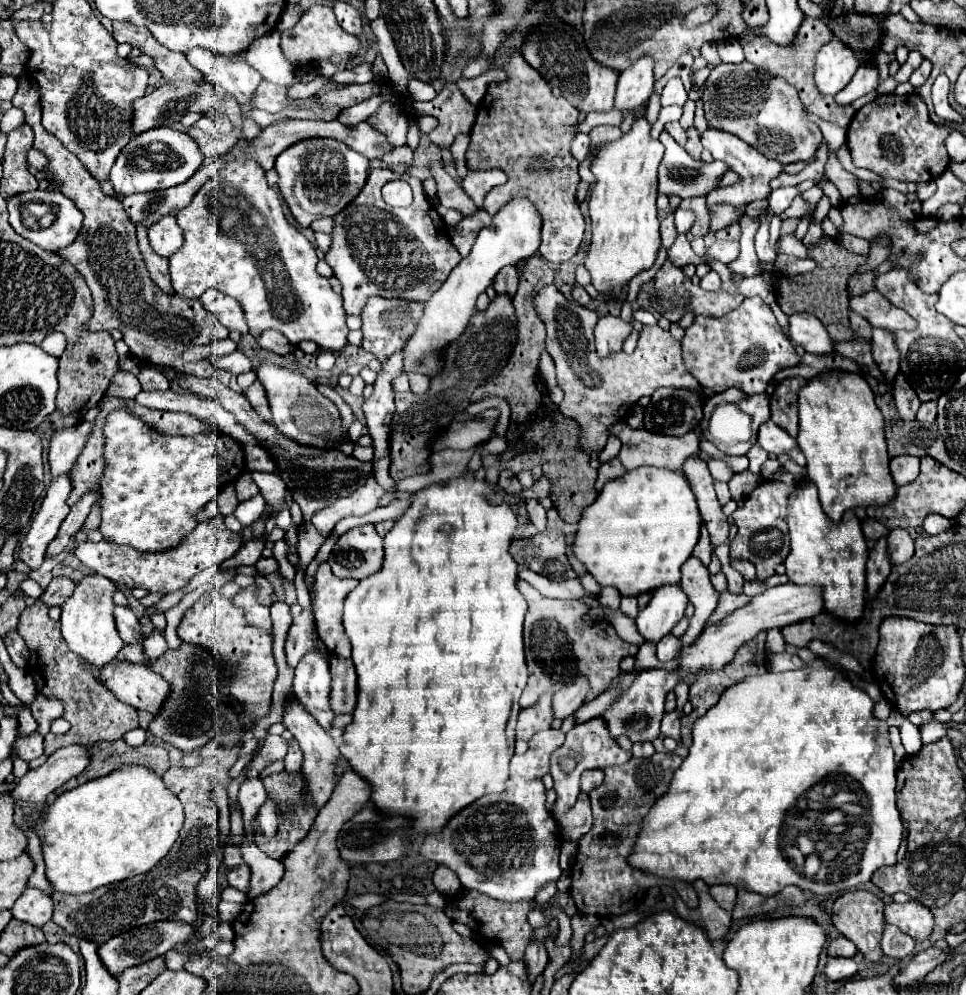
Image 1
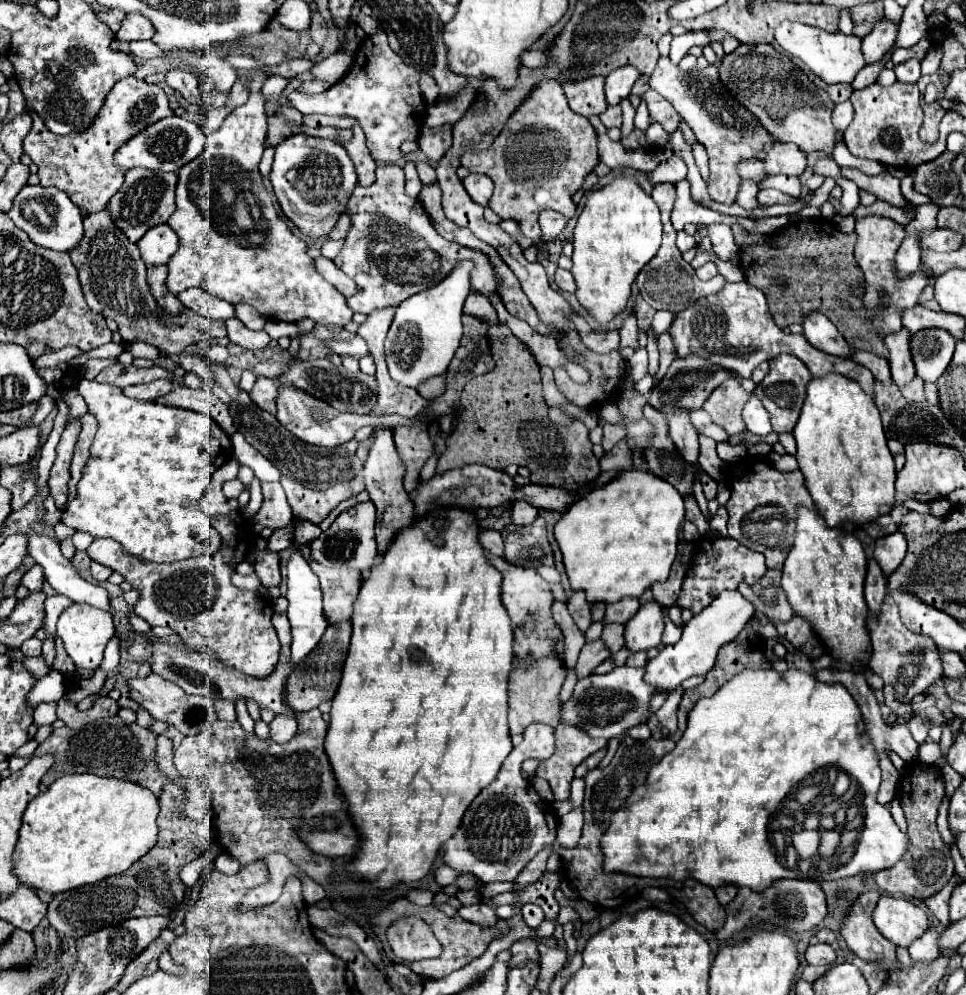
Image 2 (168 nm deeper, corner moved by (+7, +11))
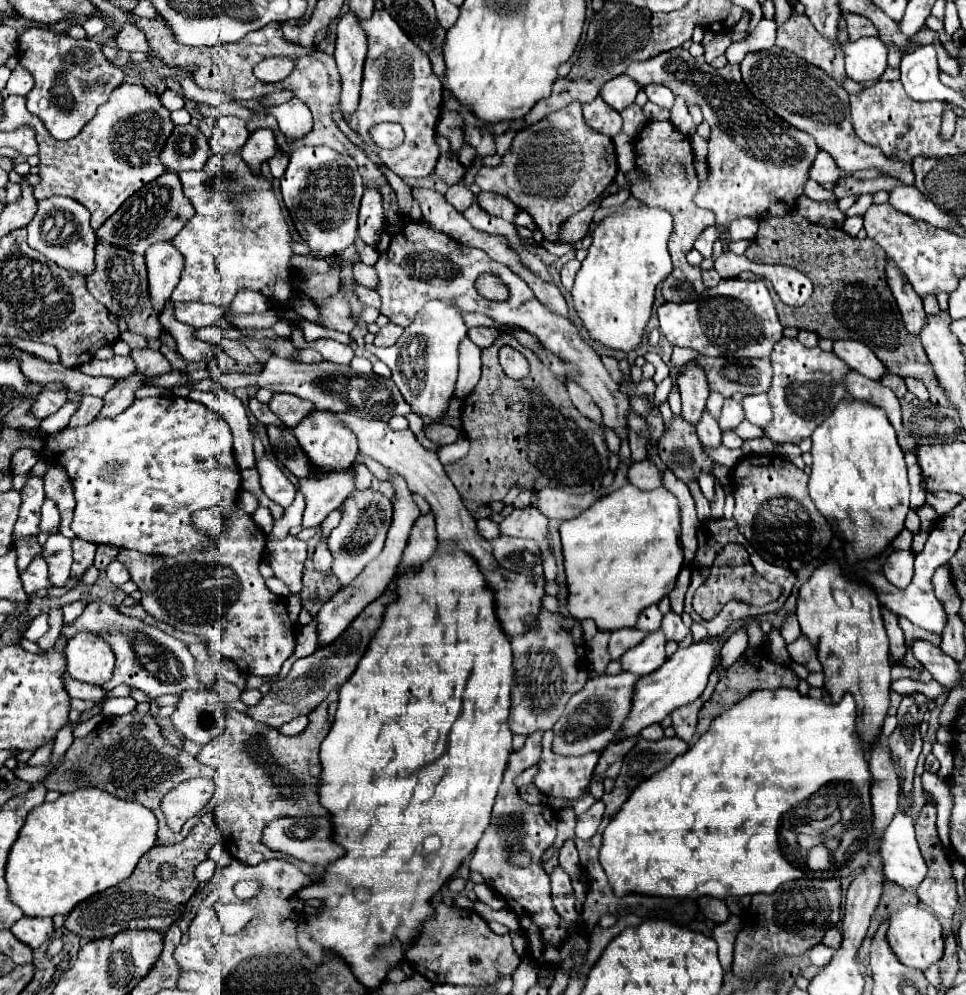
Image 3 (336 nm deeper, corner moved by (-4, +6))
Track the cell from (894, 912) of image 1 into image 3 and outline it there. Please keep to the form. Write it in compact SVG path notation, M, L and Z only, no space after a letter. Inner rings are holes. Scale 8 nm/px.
M904 905L898 911L894 911L890 915L890 929L888 929L886 939L902 963L906 963L908 967L920 969L920 971L936 963L944 951L940 921L934 915L930 915L926 907L920 907L920 905Z

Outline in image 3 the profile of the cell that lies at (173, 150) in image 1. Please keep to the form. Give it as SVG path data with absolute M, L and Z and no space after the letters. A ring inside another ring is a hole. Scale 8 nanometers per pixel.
M176 125L160 153L160 163L172 173L182 173L202 169L208 157L208 137L194 125Z

